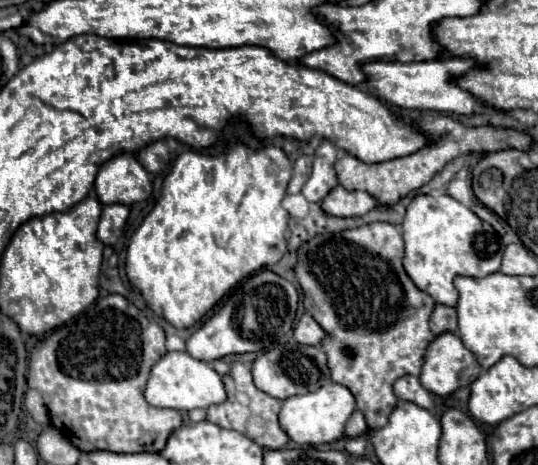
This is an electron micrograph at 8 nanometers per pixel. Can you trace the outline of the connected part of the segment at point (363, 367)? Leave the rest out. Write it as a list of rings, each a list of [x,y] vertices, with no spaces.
[[[374,222],[340,234],[320,234],[300,246],[296,280],[304,292],[304,308],[326,330],[322,350],[328,356],[332,380],[350,388],[356,398],[356,408],[364,412],[366,424],[372,430],[386,426],[390,410],[398,404],[392,384],[402,376],[420,376],[426,346],[434,340],[428,320],[434,300],[416,288],[404,266],[404,240],[396,226],[388,222]]]

